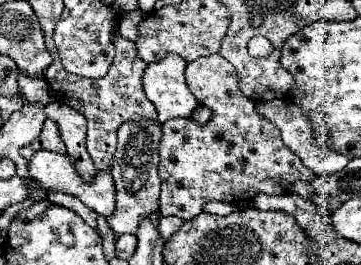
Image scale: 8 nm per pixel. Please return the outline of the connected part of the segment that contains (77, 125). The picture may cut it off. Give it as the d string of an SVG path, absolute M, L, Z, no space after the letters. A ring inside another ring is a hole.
M63 103L47 105L45 115L57 123L61 139L67 147L67 155L71 157L71 161L75 161L75 165L79 165L75 167L77 173L86 182L91 182L97 175L97 169L85 149L85 117Z

